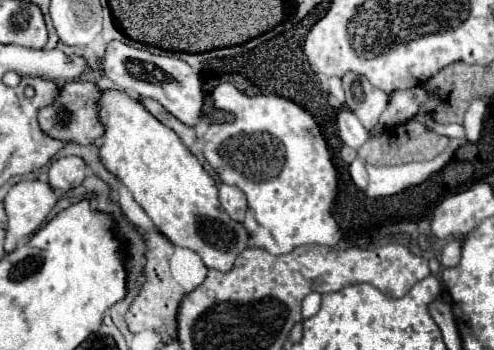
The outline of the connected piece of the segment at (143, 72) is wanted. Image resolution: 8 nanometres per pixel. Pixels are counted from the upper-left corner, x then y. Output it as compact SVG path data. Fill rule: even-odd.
M112 41L104 53L104 75L114 81L116 87L128 91L130 95L156 99L166 111L170 111L178 121L188 127L196 127L202 121L202 81L188 63L176 57L162 57L120 41Z

